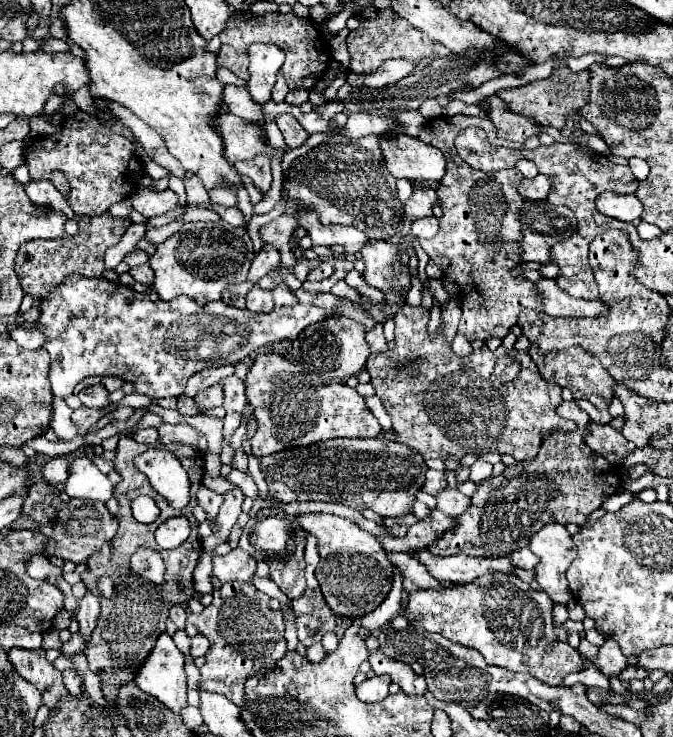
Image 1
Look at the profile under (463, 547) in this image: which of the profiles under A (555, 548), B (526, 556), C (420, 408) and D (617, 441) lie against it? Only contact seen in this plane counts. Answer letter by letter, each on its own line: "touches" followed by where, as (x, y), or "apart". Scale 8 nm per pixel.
A: touches (542, 527)
B: touches (517, 550)
C: touches (541, 441)
D: touches (600, 454)

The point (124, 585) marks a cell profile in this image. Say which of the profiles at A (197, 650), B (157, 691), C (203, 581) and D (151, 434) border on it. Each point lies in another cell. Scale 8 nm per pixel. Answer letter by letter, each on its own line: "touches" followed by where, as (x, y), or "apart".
A: apart
B: touches (146, 655)
C: touches (192, 573)
D: touches (140, 443)

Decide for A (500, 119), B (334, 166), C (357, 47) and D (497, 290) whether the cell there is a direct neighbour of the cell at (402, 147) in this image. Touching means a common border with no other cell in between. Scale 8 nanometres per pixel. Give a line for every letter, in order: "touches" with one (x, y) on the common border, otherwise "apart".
A: apart
B: touches (383, 159)
C: apart
D: touches (439, 151)

